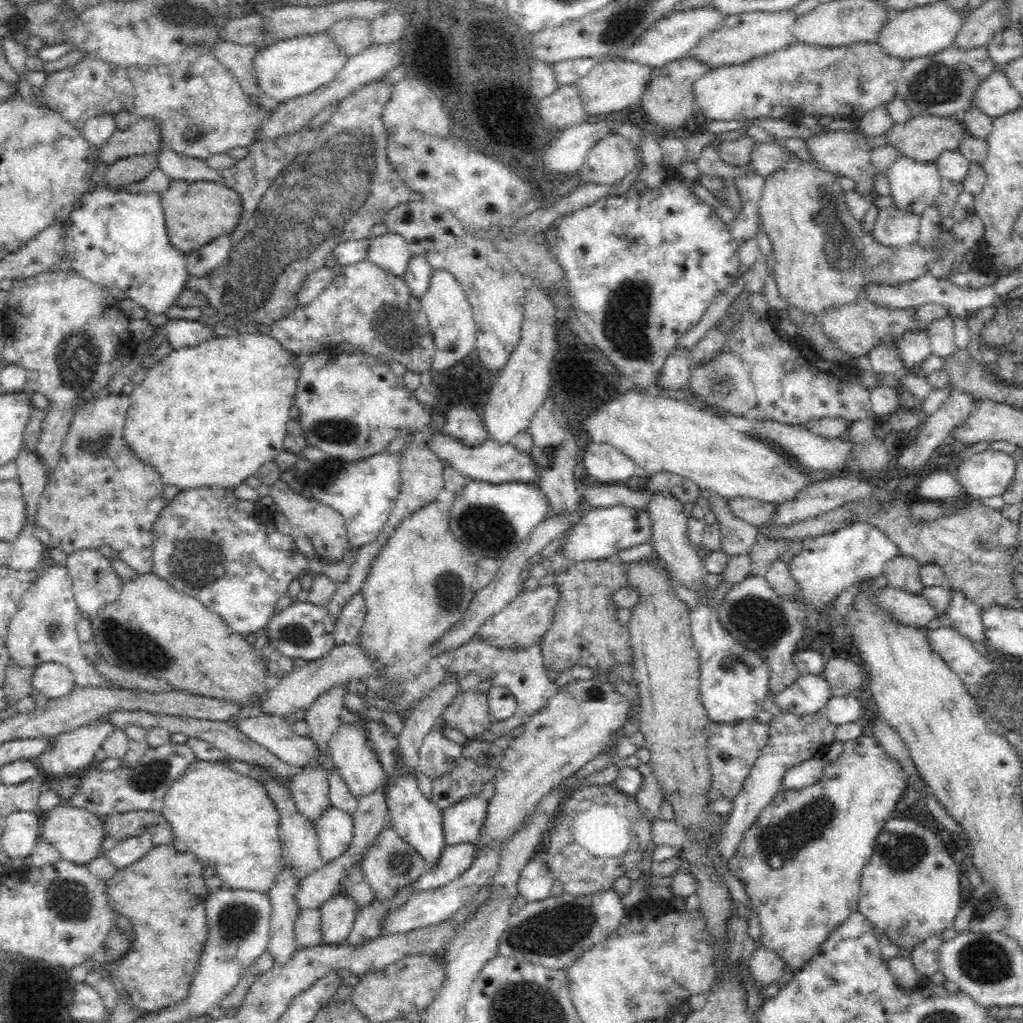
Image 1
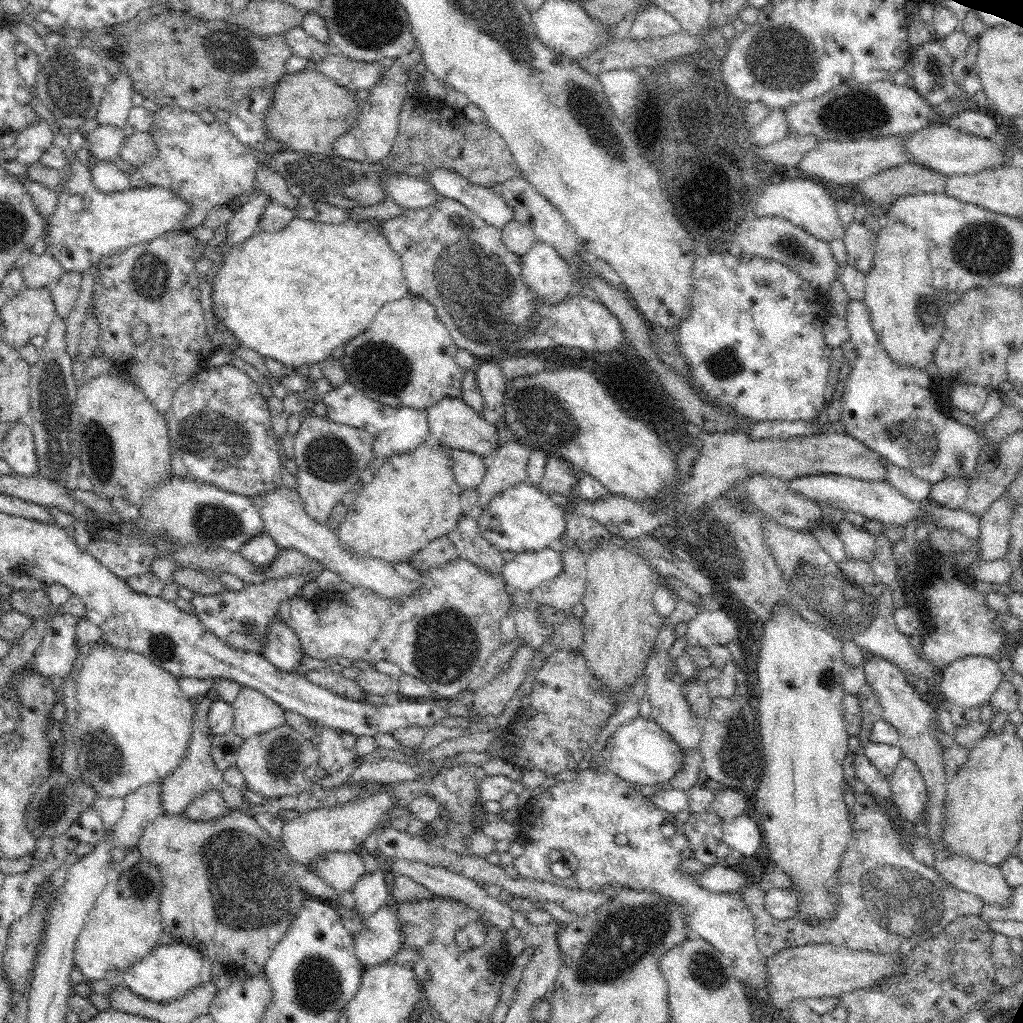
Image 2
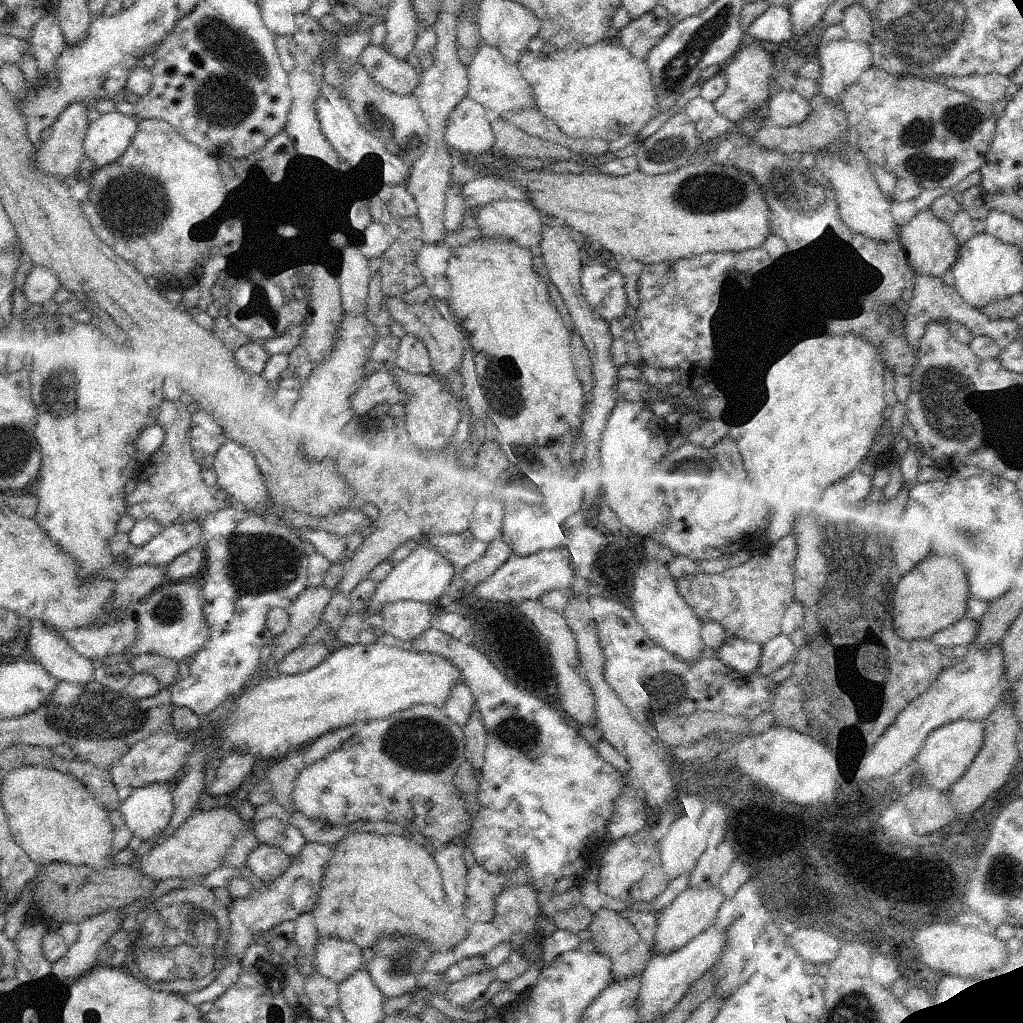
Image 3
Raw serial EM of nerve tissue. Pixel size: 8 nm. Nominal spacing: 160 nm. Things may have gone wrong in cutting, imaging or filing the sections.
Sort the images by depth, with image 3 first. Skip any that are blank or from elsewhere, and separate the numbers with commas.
3, 1, 2

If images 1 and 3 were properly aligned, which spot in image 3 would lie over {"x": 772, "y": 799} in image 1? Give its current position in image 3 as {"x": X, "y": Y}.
{"x": 152, "y": 420}

